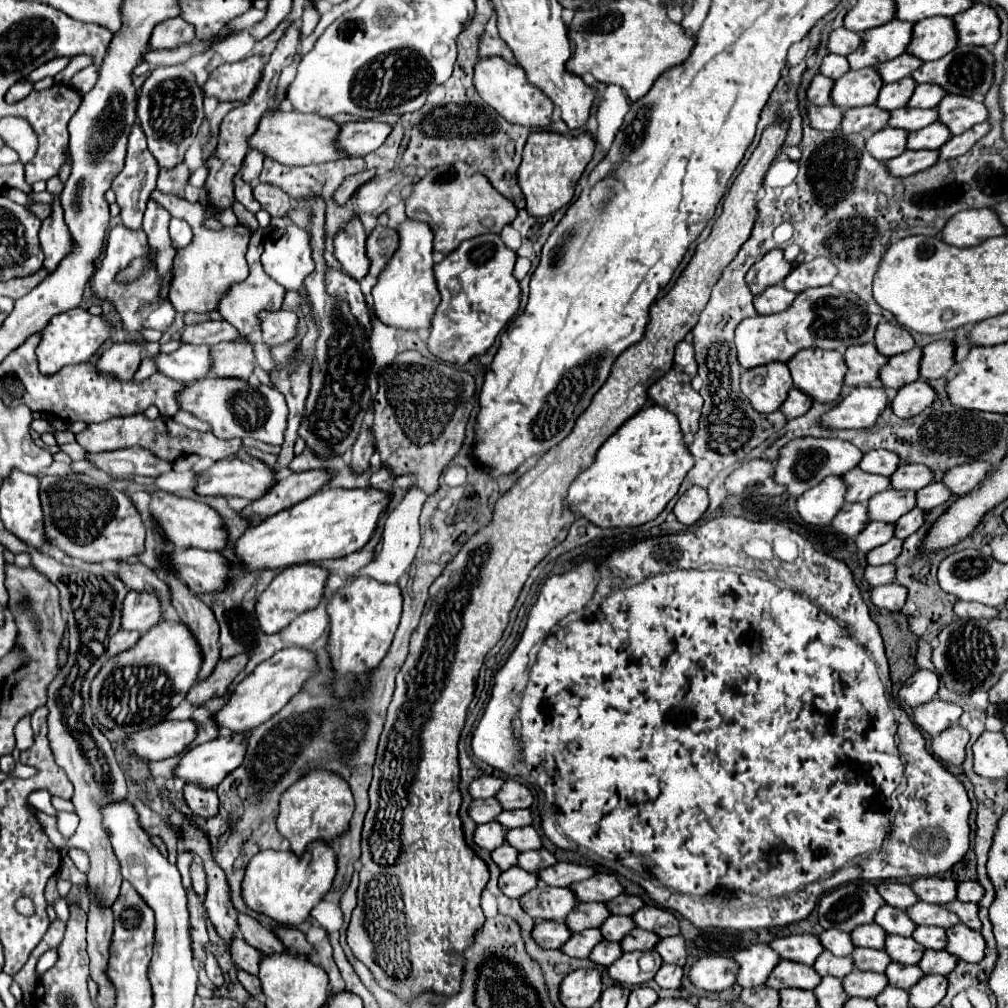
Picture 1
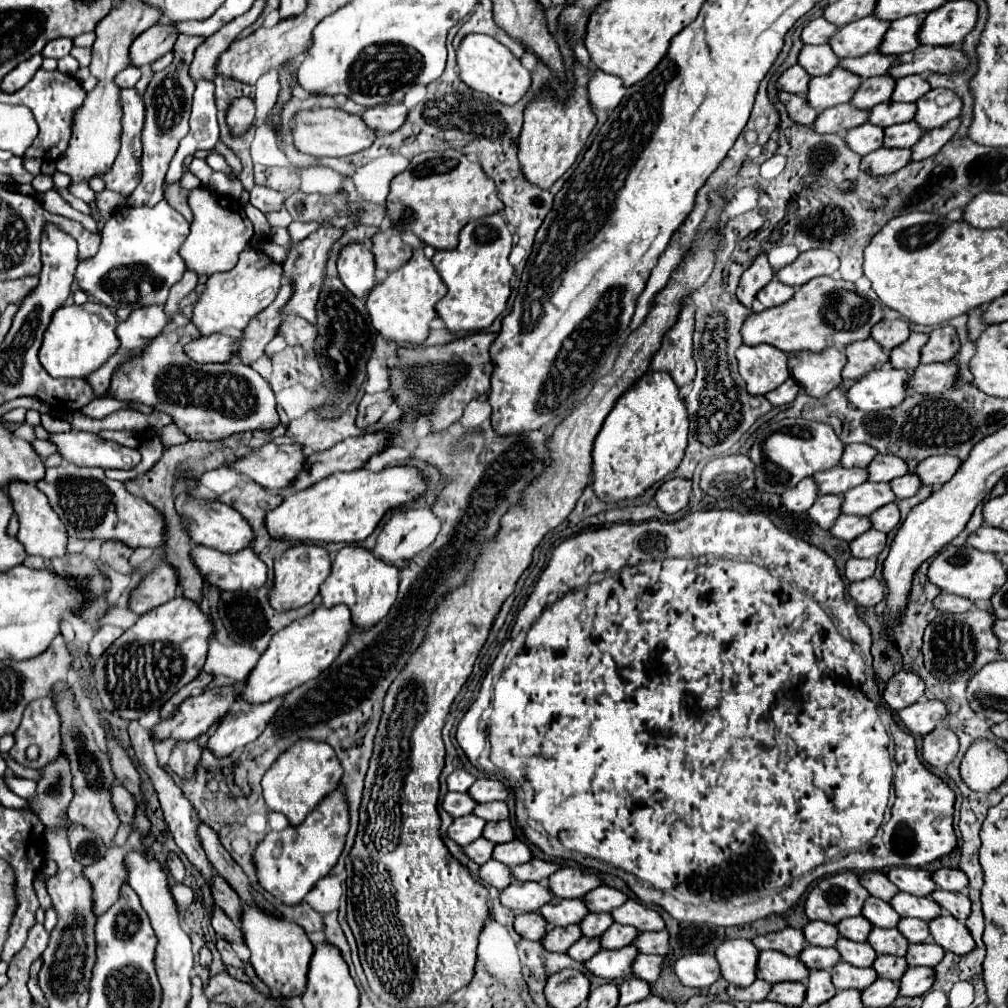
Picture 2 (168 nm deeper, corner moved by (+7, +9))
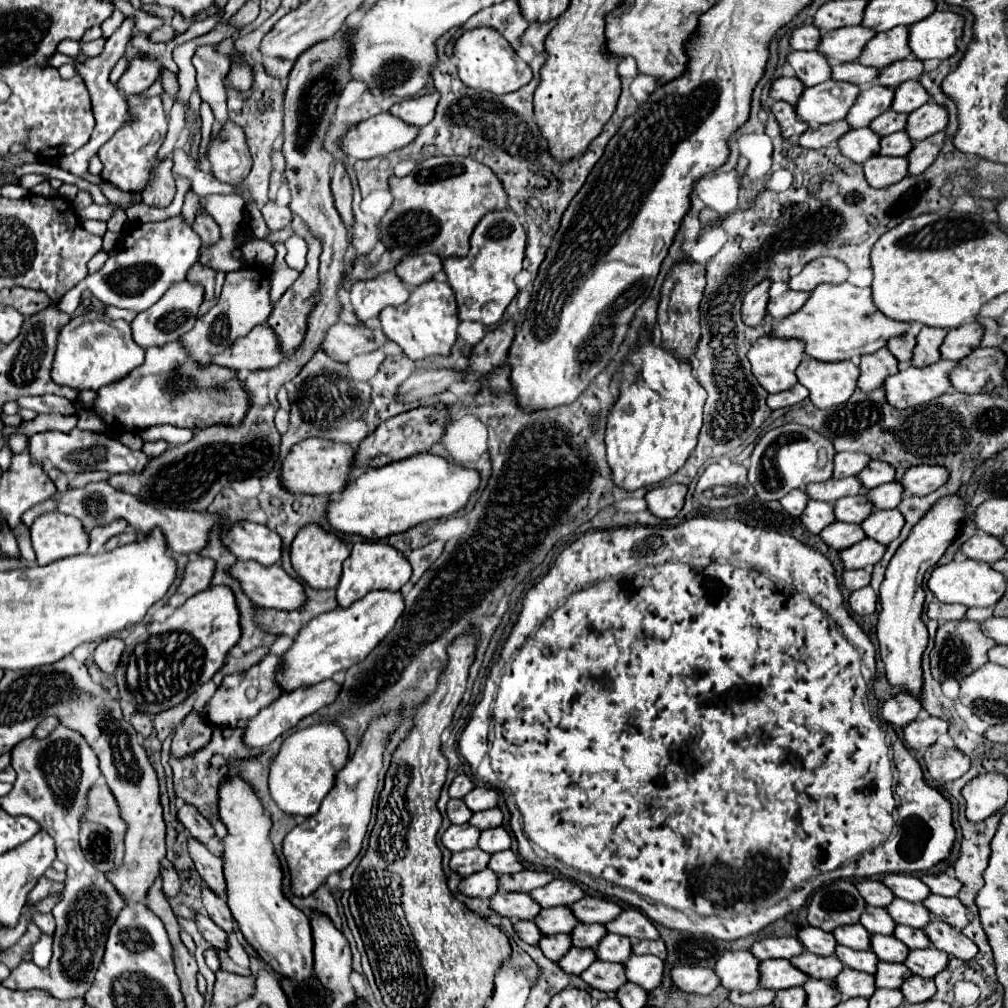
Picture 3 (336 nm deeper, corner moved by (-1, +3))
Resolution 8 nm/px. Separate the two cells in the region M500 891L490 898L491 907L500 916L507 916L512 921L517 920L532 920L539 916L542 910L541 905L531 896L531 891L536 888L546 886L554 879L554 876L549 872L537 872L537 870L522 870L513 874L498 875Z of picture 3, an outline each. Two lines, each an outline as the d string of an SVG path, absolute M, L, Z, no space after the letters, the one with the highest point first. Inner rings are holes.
M522 870L513 874L498 875L500 891L530 893L536 888L546 886L554 879L549 872L537 870Z
M499 891L490 898L491 907L500 916L507 916L512 921L532 920L539 916L541 905L531 893Z

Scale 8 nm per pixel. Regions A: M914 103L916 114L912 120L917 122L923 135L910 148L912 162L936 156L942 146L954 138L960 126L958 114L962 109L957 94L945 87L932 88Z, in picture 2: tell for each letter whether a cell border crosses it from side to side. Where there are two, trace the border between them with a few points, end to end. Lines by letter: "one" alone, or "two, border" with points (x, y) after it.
A: two, border (957, 117), (949, 119), (943, 125), (923, 131)

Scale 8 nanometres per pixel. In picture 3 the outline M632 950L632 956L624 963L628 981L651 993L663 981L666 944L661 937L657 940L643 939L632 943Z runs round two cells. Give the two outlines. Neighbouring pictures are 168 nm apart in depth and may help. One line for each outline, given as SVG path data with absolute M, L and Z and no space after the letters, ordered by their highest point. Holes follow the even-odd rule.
M661 937L657 940L638 940L632 943L632 950L632 954L657 956L661 961L667 959L666 944Z
M632 954L624 966L628 981L641 986L647 993L663 981L665 965L657 956Z

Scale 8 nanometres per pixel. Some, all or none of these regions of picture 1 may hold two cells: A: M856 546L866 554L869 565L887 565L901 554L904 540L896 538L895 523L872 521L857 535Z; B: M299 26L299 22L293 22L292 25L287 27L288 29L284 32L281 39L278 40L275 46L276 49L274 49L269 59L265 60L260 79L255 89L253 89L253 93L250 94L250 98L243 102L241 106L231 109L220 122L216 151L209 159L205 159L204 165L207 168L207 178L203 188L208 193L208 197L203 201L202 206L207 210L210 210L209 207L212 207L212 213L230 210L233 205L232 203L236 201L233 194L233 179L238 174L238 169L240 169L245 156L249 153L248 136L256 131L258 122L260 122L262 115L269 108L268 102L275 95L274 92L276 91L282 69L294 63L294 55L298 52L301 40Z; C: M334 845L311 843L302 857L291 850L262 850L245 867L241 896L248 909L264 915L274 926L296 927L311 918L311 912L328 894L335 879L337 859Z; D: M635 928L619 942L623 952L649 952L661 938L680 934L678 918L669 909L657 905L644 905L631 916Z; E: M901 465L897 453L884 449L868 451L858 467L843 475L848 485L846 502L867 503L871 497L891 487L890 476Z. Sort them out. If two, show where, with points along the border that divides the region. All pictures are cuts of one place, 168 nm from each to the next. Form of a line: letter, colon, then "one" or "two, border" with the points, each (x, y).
A: two, border (895, 536), (892, 536), (884, 544), (876, 546), (866, 554)
B: one
C: one
D: two, border (635, 928), (640, 927), (649, 930), (661, 937)
E: two, border (858, 467), (862, 470), (889, 476)

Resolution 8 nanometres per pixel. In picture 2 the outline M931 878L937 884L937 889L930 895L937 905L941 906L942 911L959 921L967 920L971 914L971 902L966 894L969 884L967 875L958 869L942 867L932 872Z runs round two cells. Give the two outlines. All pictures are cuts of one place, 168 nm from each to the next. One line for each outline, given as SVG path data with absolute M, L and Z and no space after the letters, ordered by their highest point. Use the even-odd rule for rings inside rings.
M945 867L932 872L931 878L937 884L937 889L951 892L966 892L969 881L967 875L958 869L948 869Z
M935 889L930 895L937 905L941 906L942 911L946 911L959 921L967 920L971 914L971 902L966 892Z

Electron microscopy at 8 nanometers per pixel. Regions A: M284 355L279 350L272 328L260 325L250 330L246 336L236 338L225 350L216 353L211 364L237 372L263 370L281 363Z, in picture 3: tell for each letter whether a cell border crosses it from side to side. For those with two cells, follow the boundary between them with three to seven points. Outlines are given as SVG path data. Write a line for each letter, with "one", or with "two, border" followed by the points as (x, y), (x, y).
A: one

